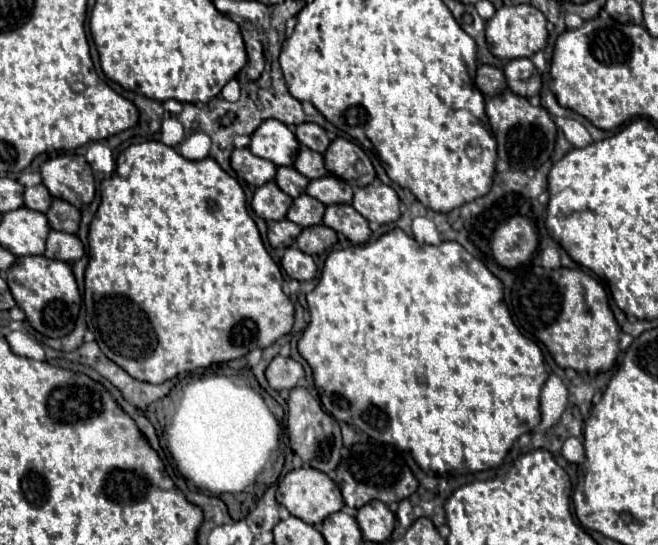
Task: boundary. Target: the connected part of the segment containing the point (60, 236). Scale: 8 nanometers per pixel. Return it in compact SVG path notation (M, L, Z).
M52 230L48 236L48 242L46 242L44 256L62 260L62 262L74 262L84 256L84 246L76 234Z

